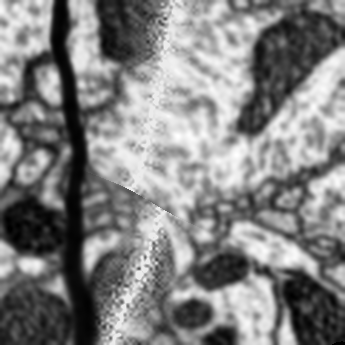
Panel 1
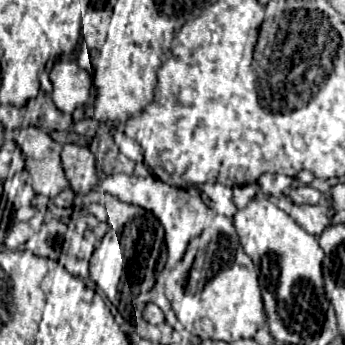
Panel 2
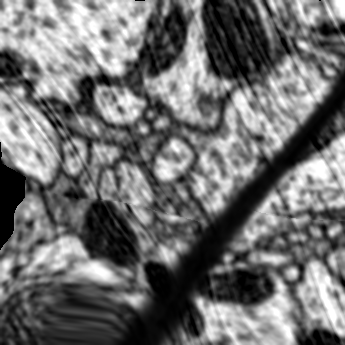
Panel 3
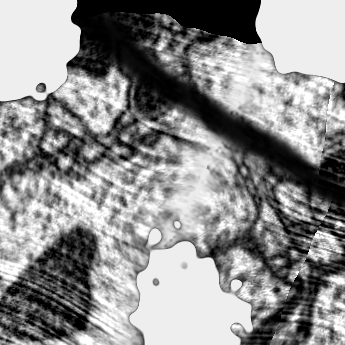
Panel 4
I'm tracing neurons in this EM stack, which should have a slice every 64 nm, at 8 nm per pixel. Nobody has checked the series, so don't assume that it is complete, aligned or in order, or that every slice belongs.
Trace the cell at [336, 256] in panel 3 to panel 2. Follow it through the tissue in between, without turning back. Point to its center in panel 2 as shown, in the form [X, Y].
[315, 219]

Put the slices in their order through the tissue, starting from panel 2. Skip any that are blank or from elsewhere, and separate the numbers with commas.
2, 4, 1, 3

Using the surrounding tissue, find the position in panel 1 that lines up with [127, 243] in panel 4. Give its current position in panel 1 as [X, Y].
[206, 127]

